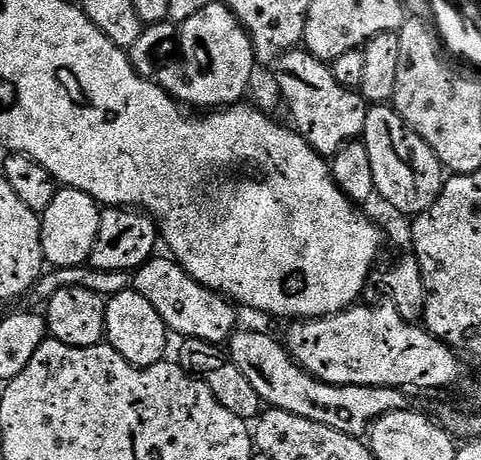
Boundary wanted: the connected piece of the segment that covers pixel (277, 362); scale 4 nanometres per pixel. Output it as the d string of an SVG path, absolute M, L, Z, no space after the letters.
M243 329L229 338L227 353L239 371L247 375L251 387L259 391L266 406L291 411L291 415L323 423L323 427L335 427L335 431L343 431L343 435L359 438L364 438L369 426L384 413L406 408L406 394L400 388L388 385L332 385L321 381L302 369L288 348L282 342L280 345L271 334L260 333L257 329Z

